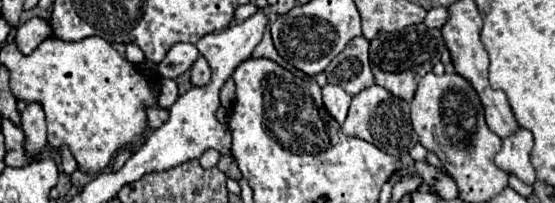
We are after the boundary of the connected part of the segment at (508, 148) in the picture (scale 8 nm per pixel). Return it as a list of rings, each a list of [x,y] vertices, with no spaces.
[[[518,129],[514,135],[504,139],[502,151],[494,157],[494,161],[500,169],[504,169],[504,173],[516,175],[520,181],[532,185],[536,181],[536,173],[530,163],[532,145],[532,133],[528,129]]]

